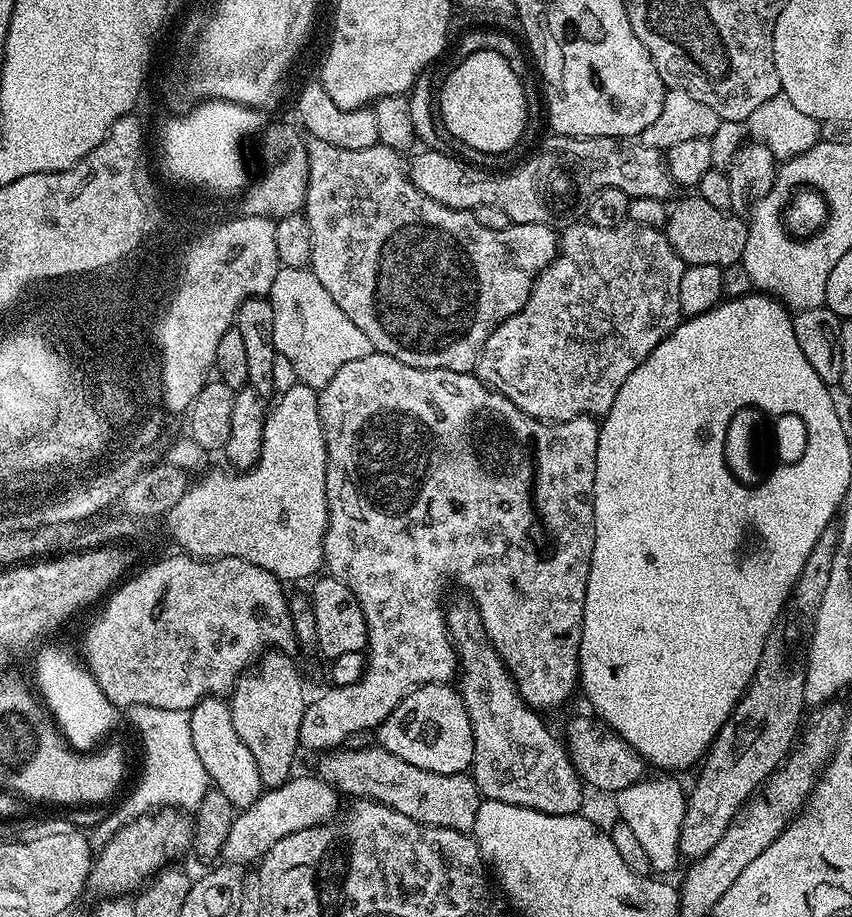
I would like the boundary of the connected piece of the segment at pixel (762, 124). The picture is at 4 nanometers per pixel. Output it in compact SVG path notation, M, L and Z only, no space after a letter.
M778 95L770 99L769 102L764 102L762 106L754 110L750 118L745 122L730 123L728 121L721 121L718 130L715 131L709 142L712 150L712 165L716 168L727 167L731 163L733 157L736 156L737 150L741 147L747 139L746 130L757 143L762 143L771 150L771 153L776 156L777 161L783 162L792 160L798 154L805 153L810 150L816 143L819 143L822 133L821 123L810 118L794 106L794 102L790 102L784 95Z

